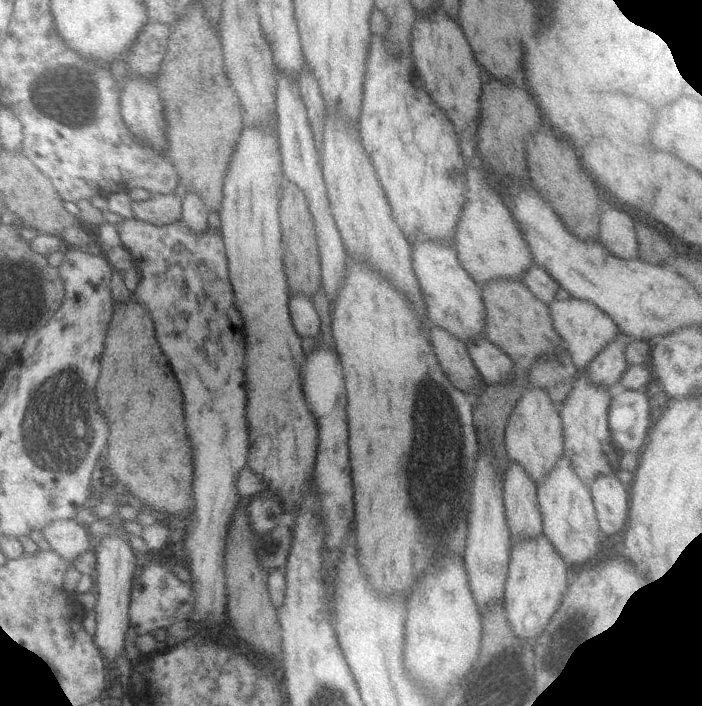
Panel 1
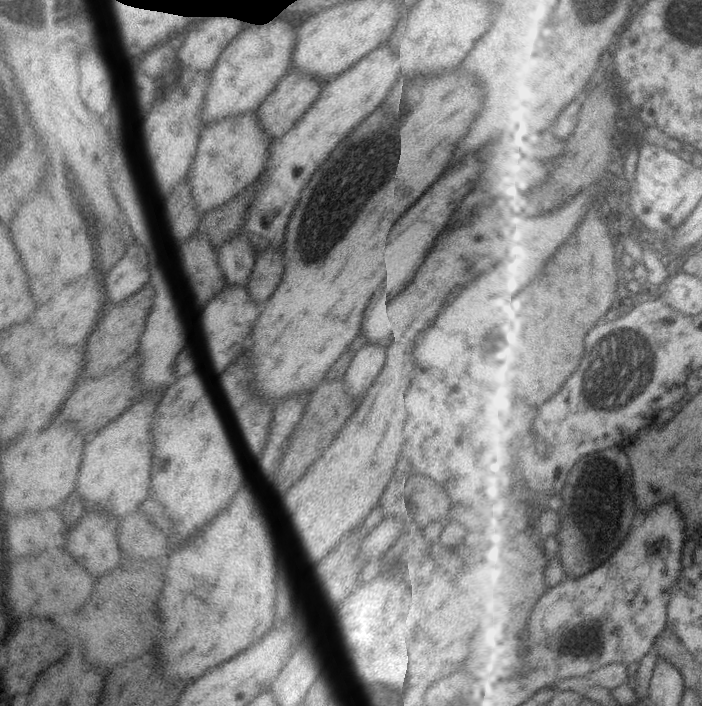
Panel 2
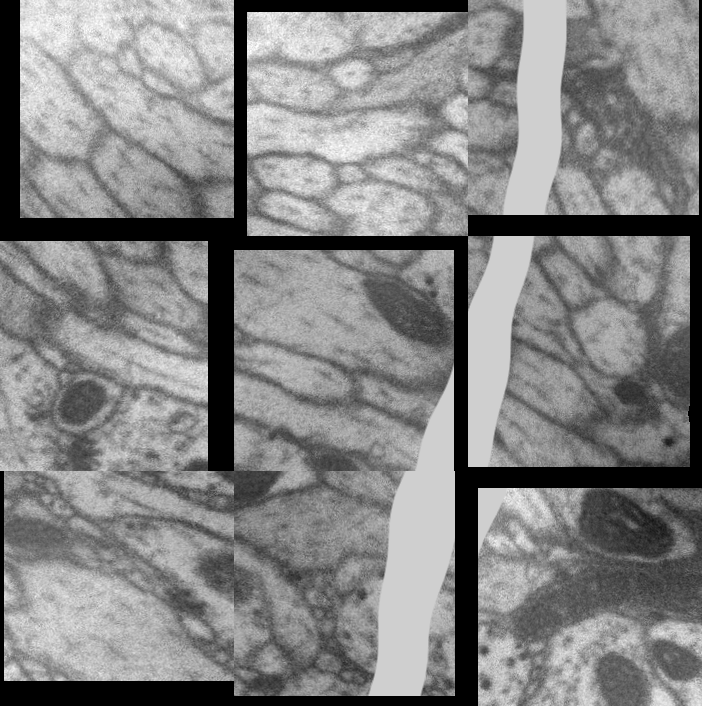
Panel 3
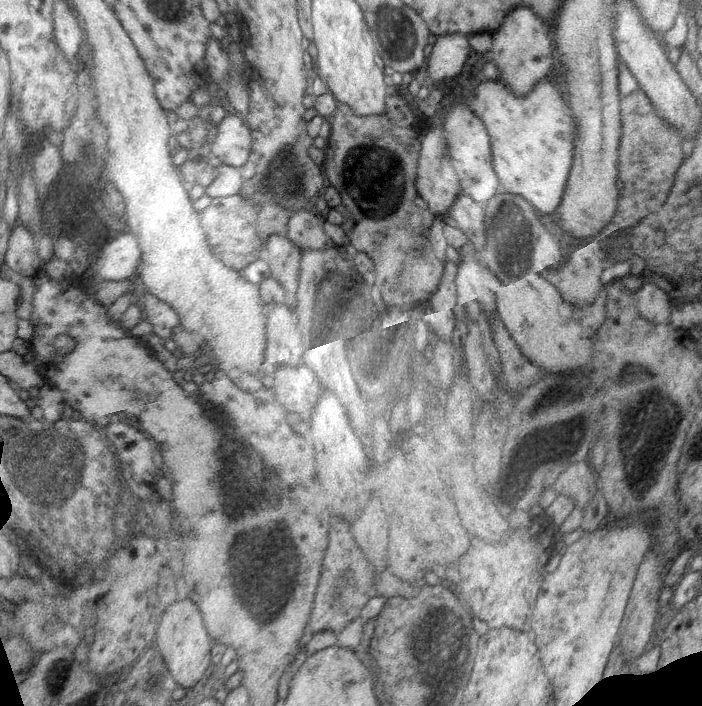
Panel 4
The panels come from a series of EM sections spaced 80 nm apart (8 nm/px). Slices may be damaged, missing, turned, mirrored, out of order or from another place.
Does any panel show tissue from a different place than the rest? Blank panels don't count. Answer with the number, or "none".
4

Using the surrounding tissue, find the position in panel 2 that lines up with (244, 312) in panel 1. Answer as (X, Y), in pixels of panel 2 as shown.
(418, 351)

